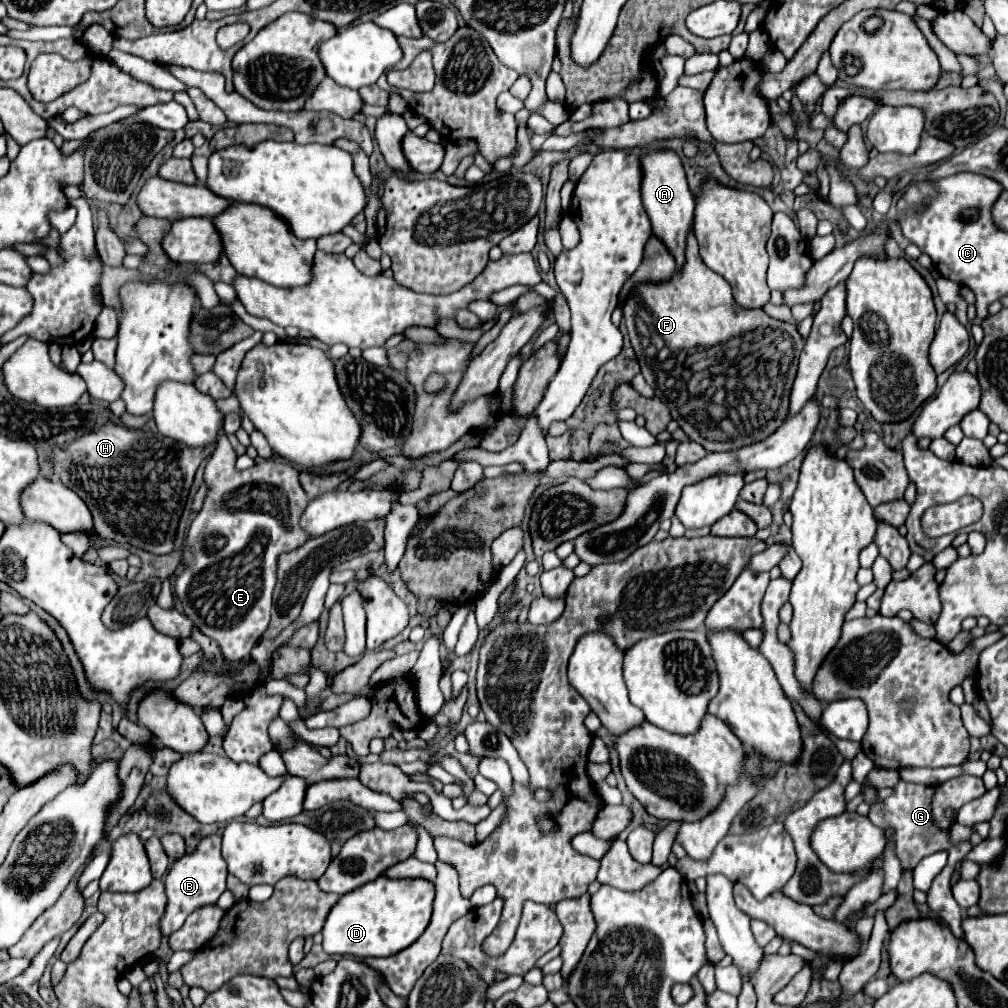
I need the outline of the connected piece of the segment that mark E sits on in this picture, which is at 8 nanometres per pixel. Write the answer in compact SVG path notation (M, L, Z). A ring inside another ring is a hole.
M220 428L220 440L212 452L206 470L204 482L208 494L202 510L192 520L182 552L184 570L174 578L174 598L182 604L184 616L188 616L194 626L216 640L222 648L226 660L242 660L250 654L252 646L260 640L270 622L272 608L272 590L276 586L276 564L278 556L300 548L310 536L300 526L300 516L306 510L310 498L298 482L300 470L286 462L266 460L248 470L236 470L236 452L232 450L224 428ZM206 536L216 536L222 540L220 548L206 548Z

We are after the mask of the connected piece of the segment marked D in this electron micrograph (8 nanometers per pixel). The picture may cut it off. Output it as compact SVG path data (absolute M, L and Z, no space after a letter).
M378 876L374 882L344 894L330 910L322 928L324 950L328 954L386 958L398 954L416 942L430 924L434 902L434 884L424 878L392 880Z

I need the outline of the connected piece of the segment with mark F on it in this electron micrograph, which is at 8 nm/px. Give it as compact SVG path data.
M694 232L686 238L684 256L686 260L682 270L672 278L662 282L644 282L632 288L622 306L624 322L632 348L640 360L642 376L656 390L656 396L666 402L680 428L686 430L692 440L704 442L708 452L738 450L764 440L764 436L770 436L786 420L788 392L796 376L805 340L798 336L794 323L770 318L764 310L736 308L728 282L702 262Z

